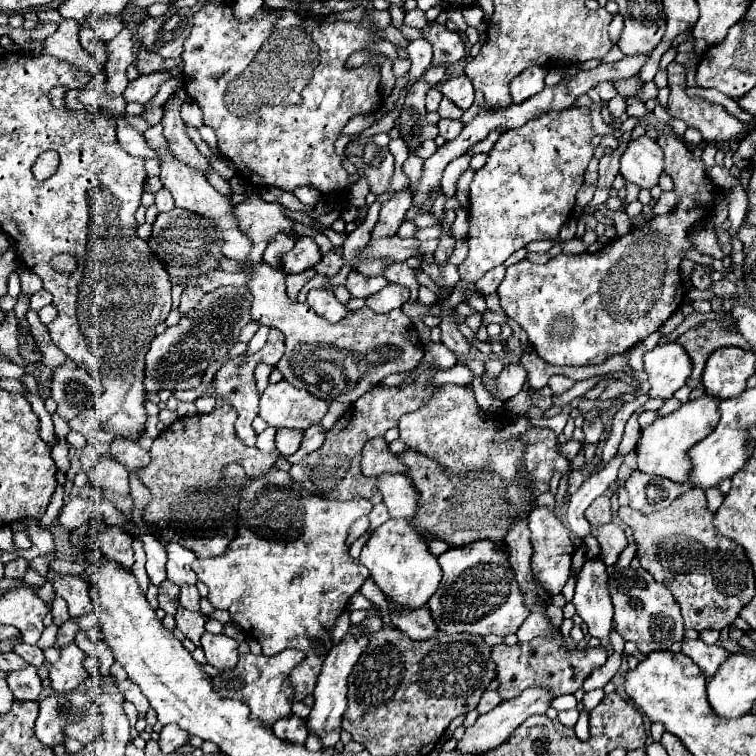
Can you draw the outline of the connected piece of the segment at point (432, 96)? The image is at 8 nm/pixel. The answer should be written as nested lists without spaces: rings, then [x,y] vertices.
[[[432,86],[432,88],[428,90],[428,94],[426,94],[426,110],[428,110],[428,112],[438,110],[440,100],[442,100],[442,92],[440,92],[436,86]]]

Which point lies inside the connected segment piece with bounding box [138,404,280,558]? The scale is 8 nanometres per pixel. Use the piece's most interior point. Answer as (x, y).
(189, 502)

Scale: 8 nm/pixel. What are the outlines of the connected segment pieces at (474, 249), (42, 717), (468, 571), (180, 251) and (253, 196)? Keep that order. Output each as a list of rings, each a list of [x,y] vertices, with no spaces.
[[[566,108],[560,112],[546,112],[522,128],[506,130],[494,148],[488,152],[488,162],[476,170],[472,188],[470,188],[470,232],[468,258],[458,266],[460,280],[478,282],[488,270],[504,264],[518,248],[524,248],[534,240],[554,240],[558,238],[560,226],[570,218],[576,192],[584,184],[584,172],[588,162],[592,160],[594,146],[590,144],[594,138],[590,108]]]
[[[78,688],[70,694],[52,694],[40,702],[40,714],[36,720],[36,736],[38,740],[54,748],[68,740],[64,728],[72,722],[82,720],[84,710],[92,704],[86,690]]]
[[[478,540],[466,546],[450,548],[438,556],[444,570],[440,588],[428,602],[438,628],[444,634],[516,634],[522,622],[530,616],[530,608],[524,604],[524,594],[514,578],[514,570],[508,562],[504,548],[492,540]]]
[[[174,208],[170,212],[158,214],[158,218],[152,226],[148,248],[164,264],[164,270],[170,274],[172,284],[186,282],[184,292],[182,292],[182,302],[178,308],[180,314],[186,316],[186,312],[190,312],[204,296],[202,288],[188,282],[190,280],[188,276],[200,276],[202,272],[218,270],[218,264],[222,260],[222,252],[220,252],[222,246],[218,246],[218,226],[214,226],[214,222],[210,222],[210,218],[202,218],[200,214],[190,214],[188,210]]]
[[[248,188],[244,202],[234,206],[234,216],[238,218],[238,228],[252,242],[250,264],[262,262],[262,252],[276,232],[290,232],[292,220],[282,214],[284,206],[276,202],[264,202],[254,188]]]

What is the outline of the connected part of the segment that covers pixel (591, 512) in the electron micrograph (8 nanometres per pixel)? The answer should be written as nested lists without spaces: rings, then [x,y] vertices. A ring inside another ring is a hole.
[[[606,490],[606,494],[598,496],[586,510],[586,518],[590,524],[606,524],[612,520],[612,514],[610,514],[610,496],[612,496],[612,490]]]

